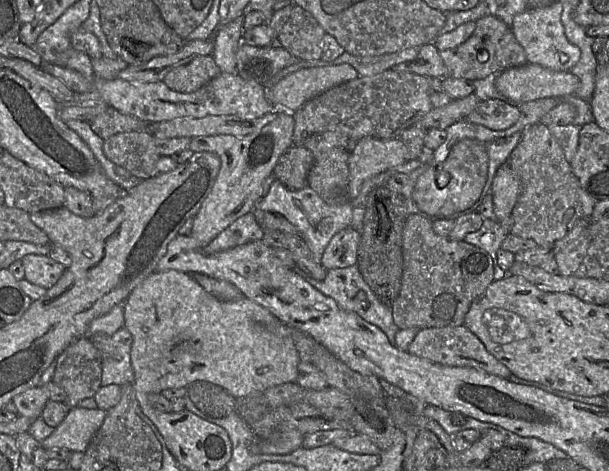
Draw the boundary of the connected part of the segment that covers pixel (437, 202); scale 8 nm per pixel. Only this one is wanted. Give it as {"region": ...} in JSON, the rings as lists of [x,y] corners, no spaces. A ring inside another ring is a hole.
{"region":[[[492,74],[485,79],[474,81],[474,94],[481,100],[499,99],[514,105],[520,110],[521,116],[514,125],[505,130],[490,130],[467,120],[461,120],[446,129],[445,141],[434,150],[432,164],[417,177],[411,193],[416,207],[434,221],[456,220],[463,215],[478,212],[483,199],[490,193],[498,169],[508,162],[525,130],[531,125],[541,123],[549,111],[565,103],[563,97],[543,98],[521,104],[510,102],[496,89],[497,75]],[[440,169],[450,175],[450,180],[444,187],[439,187],[436,182],[436,174]]]}

